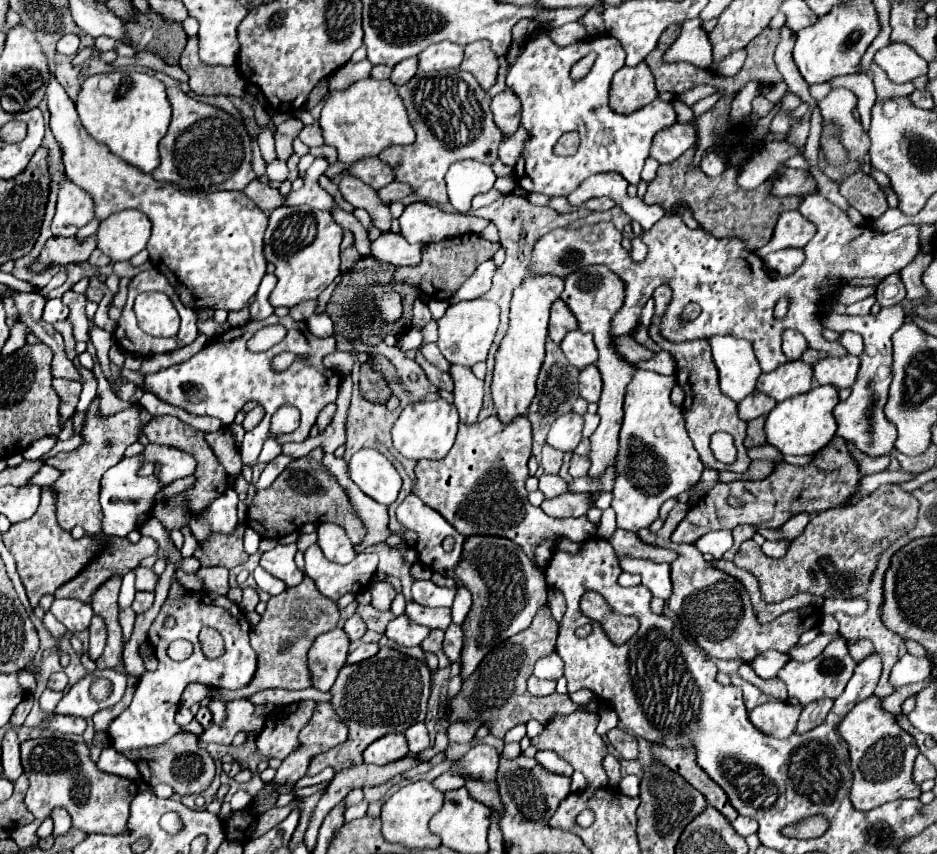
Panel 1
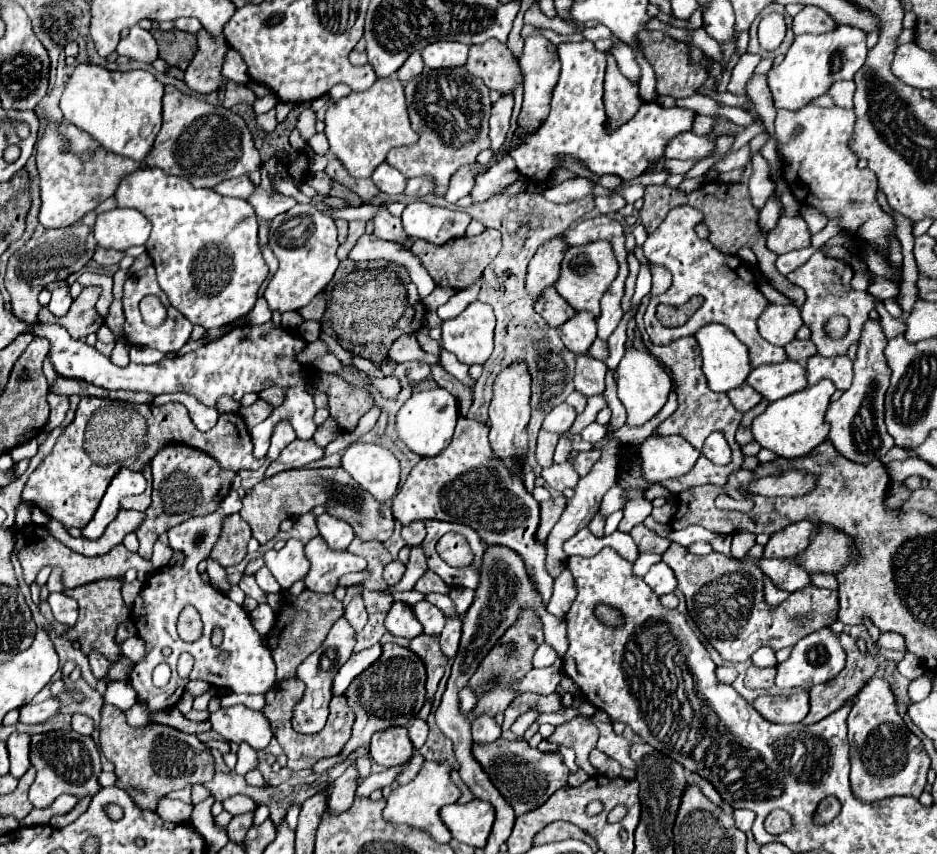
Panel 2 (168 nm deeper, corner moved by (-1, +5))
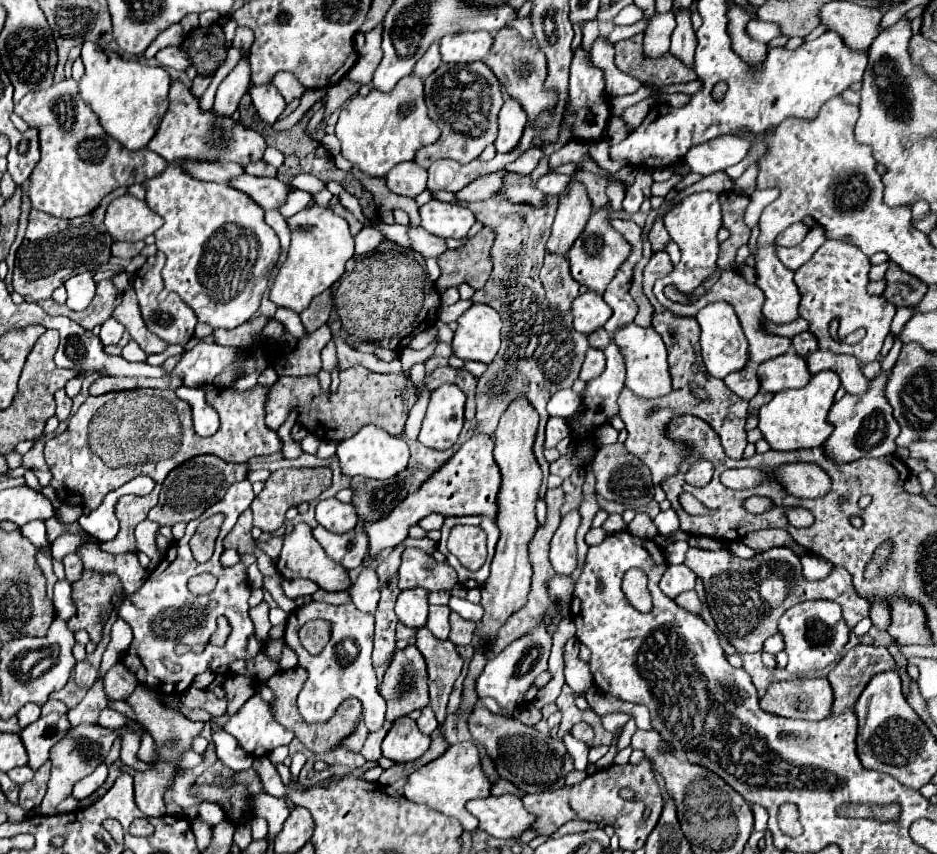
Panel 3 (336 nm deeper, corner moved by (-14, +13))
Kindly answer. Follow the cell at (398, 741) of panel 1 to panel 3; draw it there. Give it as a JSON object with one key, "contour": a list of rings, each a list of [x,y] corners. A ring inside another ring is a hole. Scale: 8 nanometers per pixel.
{"contour":[[[400,717],[394,721],[382,743],[382,755],[394,763],[406,763],[418,759],[430,747],[430,737],[420,733],[416,721],[410,717]]]}

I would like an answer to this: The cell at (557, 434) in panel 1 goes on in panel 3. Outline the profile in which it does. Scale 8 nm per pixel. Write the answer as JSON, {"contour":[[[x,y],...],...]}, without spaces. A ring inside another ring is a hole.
{"contour":[[[560,389],[550,397],[548,413],[566,419],[578,409],[578,403],[580,403],[580,395],[578,393],[574,393],[572,389]]]}

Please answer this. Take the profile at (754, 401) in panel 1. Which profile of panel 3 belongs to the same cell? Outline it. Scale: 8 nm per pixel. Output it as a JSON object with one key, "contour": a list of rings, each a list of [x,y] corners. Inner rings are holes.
{"contour":[[[746,365],[742,371],[734,371],[734,373],[726,375],[724,383],[728,385],[728,389],[732,393],[740,395],[746,401],[750,401],[760,389],[760,383],[758,383],[758,377],[756,377],[756,369],[752,365]]]}

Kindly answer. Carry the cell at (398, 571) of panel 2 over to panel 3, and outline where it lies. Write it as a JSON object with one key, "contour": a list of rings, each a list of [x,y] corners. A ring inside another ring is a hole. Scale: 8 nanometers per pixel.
{"contour":[[[406,549],[402,553],[402,565],[398,573],[398,587],[402,591],[414,587],[428,591],[450,591],[458,583],[458,575],[448,563],[436,563],[432,555],[420,549]]]}

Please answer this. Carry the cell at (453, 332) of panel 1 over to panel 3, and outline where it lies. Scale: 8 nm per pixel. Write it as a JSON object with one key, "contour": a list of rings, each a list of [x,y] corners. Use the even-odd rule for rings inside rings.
{"contour":[[[472,305],[460,319],[452,339],[452,353],[464,361],[490,363],[500,347],[502,319],[490,305]]]}

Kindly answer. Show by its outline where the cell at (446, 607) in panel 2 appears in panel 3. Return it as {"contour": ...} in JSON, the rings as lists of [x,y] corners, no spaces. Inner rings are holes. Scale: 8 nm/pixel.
{"contour":[[[452,597],[452,599],[450,599],[450,609],[452,609],[454,613],[458,613],[458,615],[460,615],[462,619],[466,619],[466,621],[478,623],[478,621],[482,619],[482,607],[480,607],[480,605],[474,605],[474,603],[466,601],[466,599],[456,599],[456,597]]]}

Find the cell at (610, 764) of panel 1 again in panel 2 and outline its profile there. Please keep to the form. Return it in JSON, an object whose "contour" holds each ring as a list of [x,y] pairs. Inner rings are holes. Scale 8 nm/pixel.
{"contour":[[[593,749],[593,751],[591,751],[589,761],[593,763],[593,767],[599,769],[599,773],[603,773],[603,775],[609,777],[609,779],[615,779],[615,777],[621,775],[621,765],[619,765],[619,761],[611,759],[609,755],[601,753],[599,749]]]}

